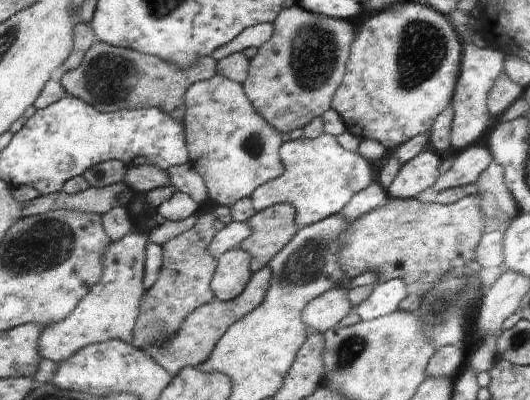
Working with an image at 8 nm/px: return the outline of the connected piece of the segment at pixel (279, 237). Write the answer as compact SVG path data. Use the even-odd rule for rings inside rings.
M271 205L256 212L245 223L251 227L251 235L239 243L239 249L252 255L253 273L268 267L273 257L299 232L293 205Z

